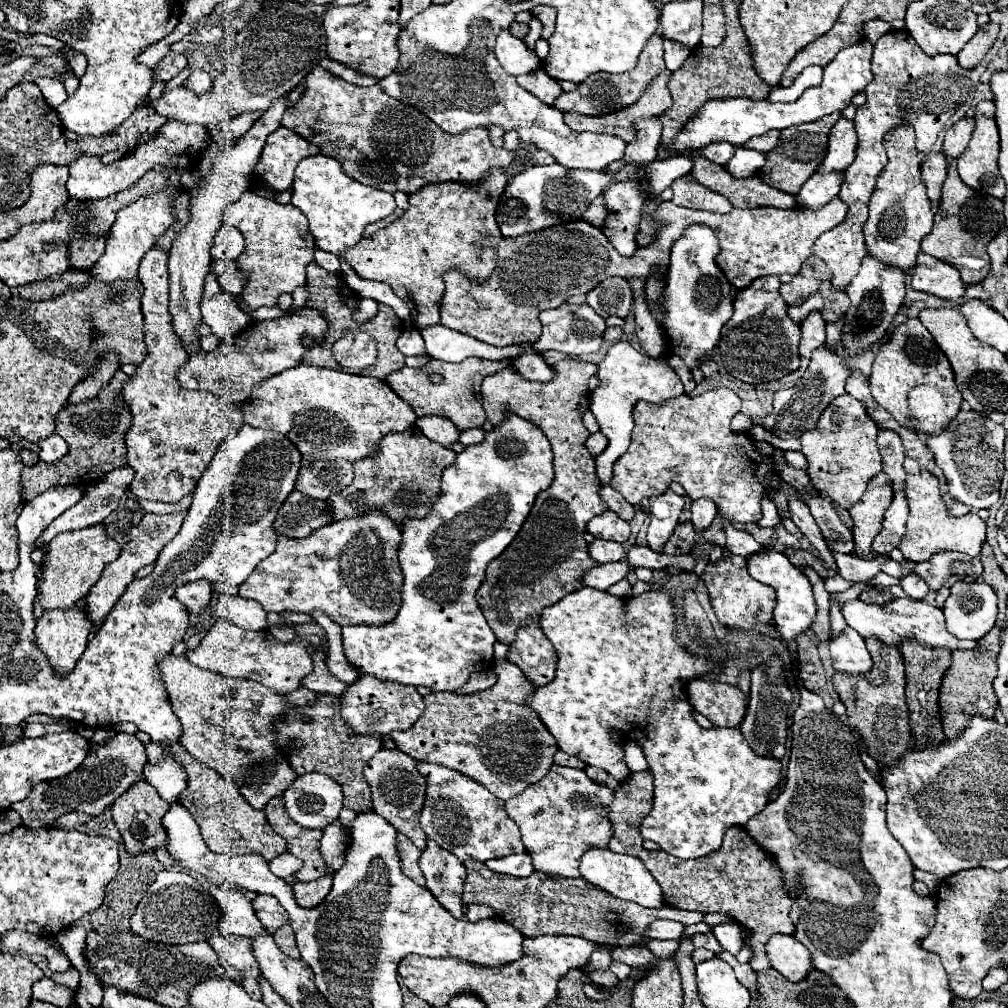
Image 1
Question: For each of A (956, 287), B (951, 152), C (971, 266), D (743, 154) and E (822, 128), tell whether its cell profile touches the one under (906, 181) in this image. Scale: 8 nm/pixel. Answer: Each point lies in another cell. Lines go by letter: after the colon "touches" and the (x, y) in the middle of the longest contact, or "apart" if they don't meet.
A: touches (915, 261)
B: apart
C: touches (929, 231)
D: apart
E: apart

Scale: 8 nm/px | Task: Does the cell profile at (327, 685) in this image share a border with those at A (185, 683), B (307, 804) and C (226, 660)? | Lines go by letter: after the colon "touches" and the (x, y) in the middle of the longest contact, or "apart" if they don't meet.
A: touches (310, 688)
B: apart
C: touches (310, 672)

